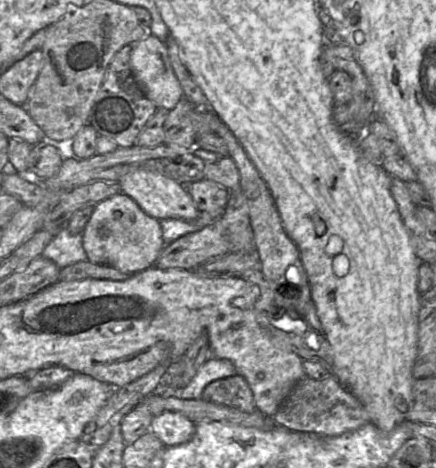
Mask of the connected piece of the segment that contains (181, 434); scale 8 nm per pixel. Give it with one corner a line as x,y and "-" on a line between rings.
168,411
154,417
149,432
154,433
166,447
176,446
193,437
195,425
183,414

